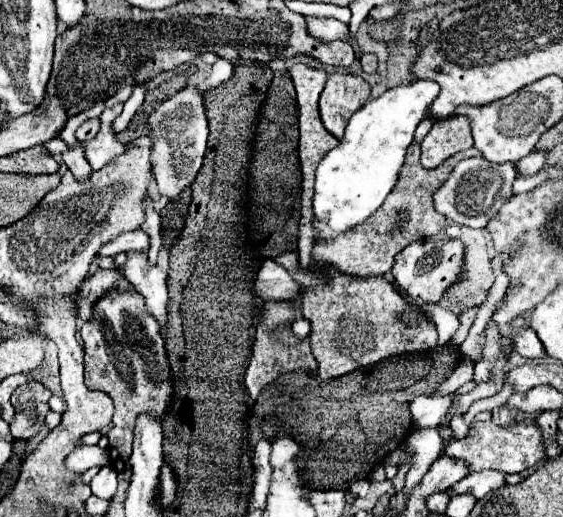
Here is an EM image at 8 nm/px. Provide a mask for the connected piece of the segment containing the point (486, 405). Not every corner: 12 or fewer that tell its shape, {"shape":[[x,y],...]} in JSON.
{"shape":[[505,384],[493,397],[475,401],[462,415],[470,427],[475,415],[507,402],[513,388]]}

